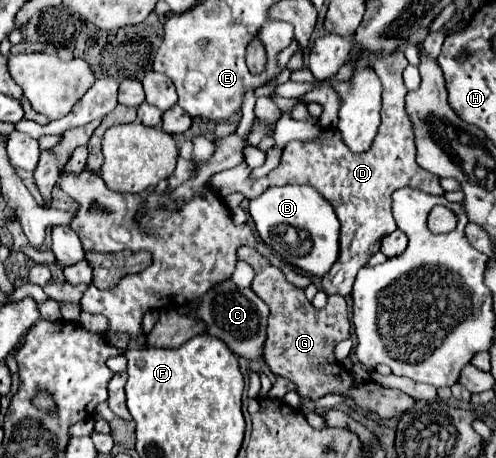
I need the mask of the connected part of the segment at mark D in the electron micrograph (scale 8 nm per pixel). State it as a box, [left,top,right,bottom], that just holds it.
[214,51,444,295]

